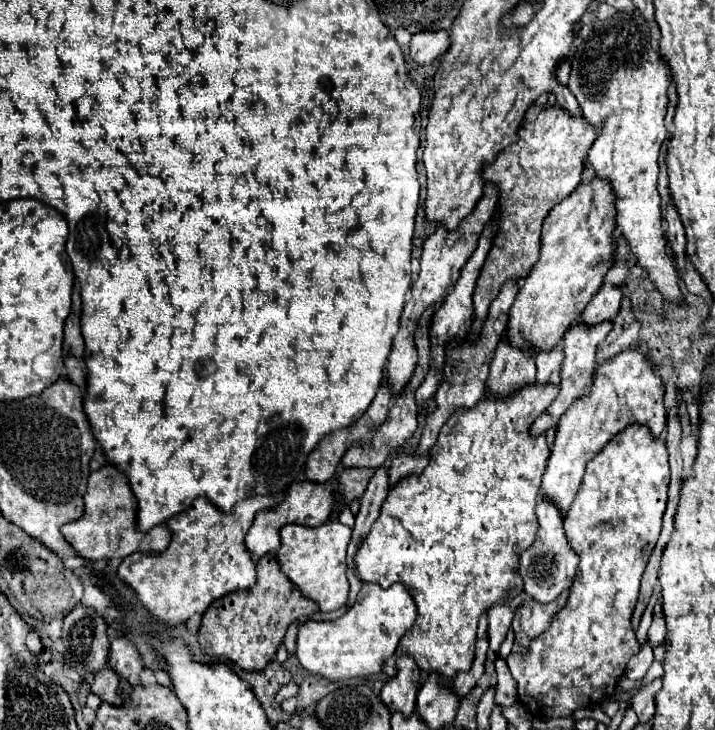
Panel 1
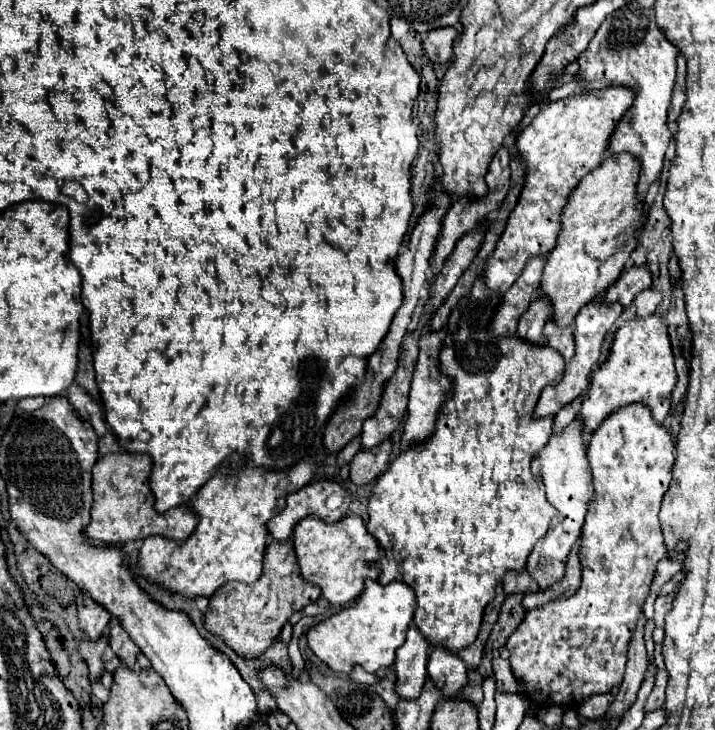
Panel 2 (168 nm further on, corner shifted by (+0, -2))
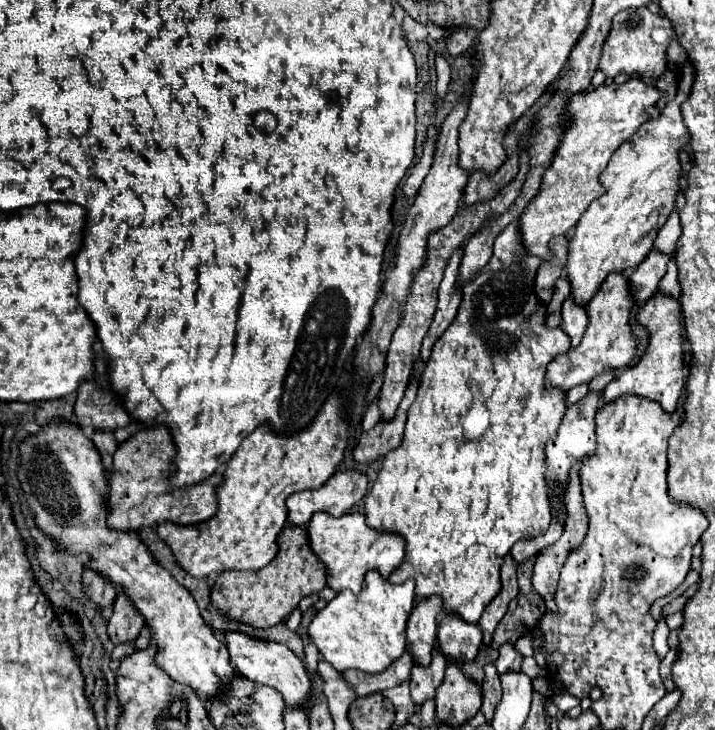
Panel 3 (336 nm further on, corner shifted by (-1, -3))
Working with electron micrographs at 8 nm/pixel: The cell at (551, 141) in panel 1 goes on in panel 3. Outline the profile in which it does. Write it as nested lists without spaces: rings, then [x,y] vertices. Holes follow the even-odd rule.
[[[629,79],[621,85],[601,85],[587,91],[587,95],[583,93],[571,97],[567,111],[573,121],[567,125],[555,159],[543,175],[537,197],[525,207],[519,217],[523,245],[529,253],[545,261],[553,259],[553,251],[549,249],[551,237],[569,233],[585,209],[591,205],[591,201],[605,193],[603,185],[599,183],[599,175],[607,167],[611,155],[649,119],[647,109],[655,107],[663,97],[665,91],[659,91],[655,85],[647,85],[641,79]]]

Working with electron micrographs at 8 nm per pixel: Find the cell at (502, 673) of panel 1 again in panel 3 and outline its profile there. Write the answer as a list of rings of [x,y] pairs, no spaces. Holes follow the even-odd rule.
[[[505,643],[499,647],[499,659],[495,661],[495,667],[501,673],[509,671],[509,669],[521,669],[521,661],[523,661],[523,655],[511,645],[511,643]]]

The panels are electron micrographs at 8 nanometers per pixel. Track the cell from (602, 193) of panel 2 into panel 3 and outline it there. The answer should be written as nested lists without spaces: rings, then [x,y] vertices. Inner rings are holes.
[[[685,61],[677,95],[667,101],[659,117],[643,123],[641,129],[613,153],[607,169],[601,173],[605,195],[595,199],[581,215],[569,245],[567,273],[577,303],[585,305],[611,271],[633,271],[653,249],[653,241],[669,215],[675,213],[681,177],[679,153],[689,143],[689,131],[681,117],[681,103],[689,97],[691,87],[693,65]]]

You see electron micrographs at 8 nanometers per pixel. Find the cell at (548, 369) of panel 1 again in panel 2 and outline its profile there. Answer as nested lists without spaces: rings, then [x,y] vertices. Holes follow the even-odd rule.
[[[546,322],[544,326],[544,336],[548,340],[548,346],[558,350],[560,356],[570,362],[574,356],[574,338],[572,338],[572,328],[554,328],[554,322]]]

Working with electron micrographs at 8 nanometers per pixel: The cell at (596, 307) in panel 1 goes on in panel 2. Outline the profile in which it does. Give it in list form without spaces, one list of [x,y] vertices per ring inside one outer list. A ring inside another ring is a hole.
[[[632,266],[620,274],[620,278],[616,280],[616,284],[612,284],[612,288],[608,288],[608,292],[602,298],[602,304],[618,302],[624,308],[628,308],[632,298],[638,292],[650,288],[650,284],[652,284],[650,270],[646,266]]]

